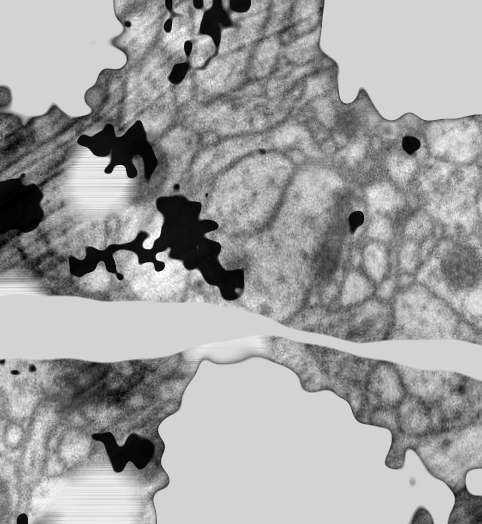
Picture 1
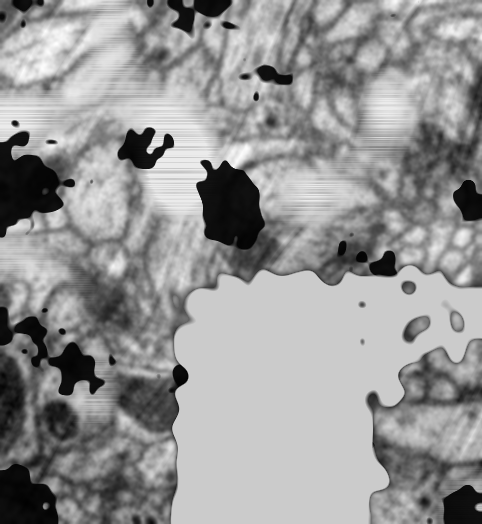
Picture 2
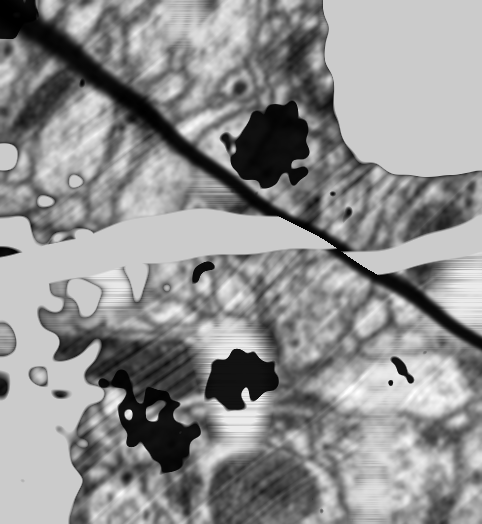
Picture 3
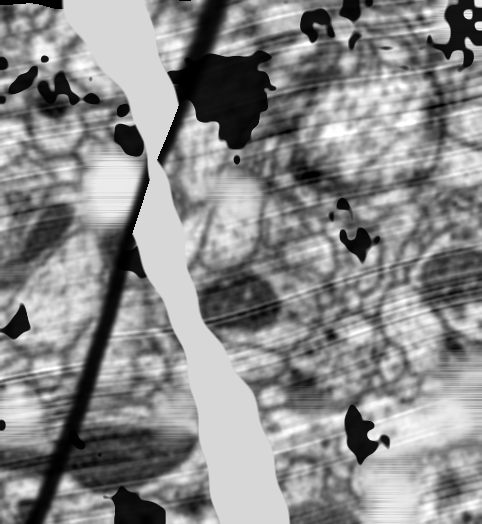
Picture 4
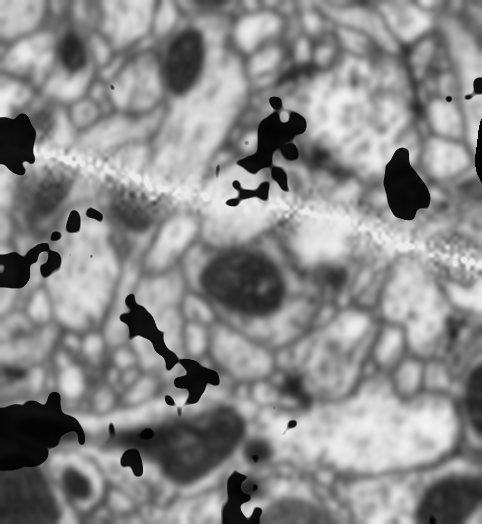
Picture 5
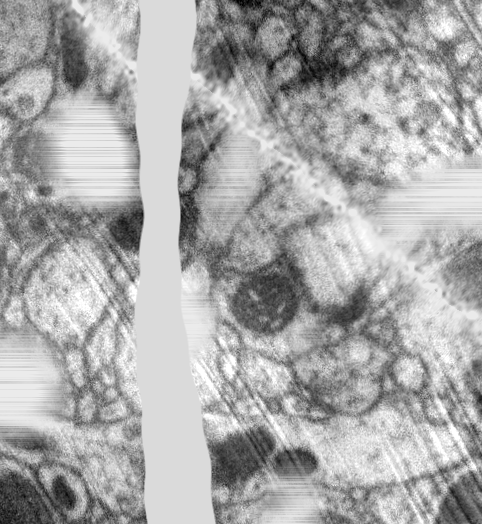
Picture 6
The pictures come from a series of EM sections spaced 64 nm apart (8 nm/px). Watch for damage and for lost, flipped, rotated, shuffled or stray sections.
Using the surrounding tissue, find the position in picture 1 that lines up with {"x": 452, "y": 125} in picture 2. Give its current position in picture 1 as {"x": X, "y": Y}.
{"x": 409, "y": 118}

